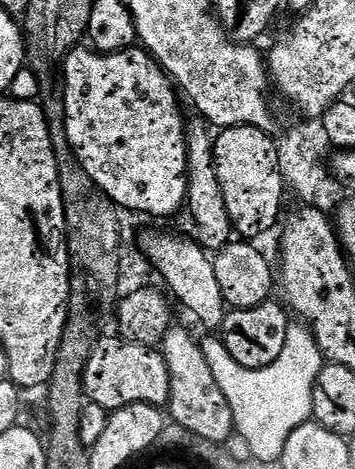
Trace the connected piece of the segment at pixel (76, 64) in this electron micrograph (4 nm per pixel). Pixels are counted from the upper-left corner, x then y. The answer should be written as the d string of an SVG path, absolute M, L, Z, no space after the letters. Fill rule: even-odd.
M78 47L65 56L63 66L63 96L65 99L65 130L73 153L79 159L83 171L95 179L95 183L111 198L114 205L133 213L150 213L153 217L169 217L177 213L186 204L189 196L189 142L187 140L187 117L181 114L181 105L177 102L178 90L170 76L158 65L144 48L134 47L118 53L99 53L92 47Z

